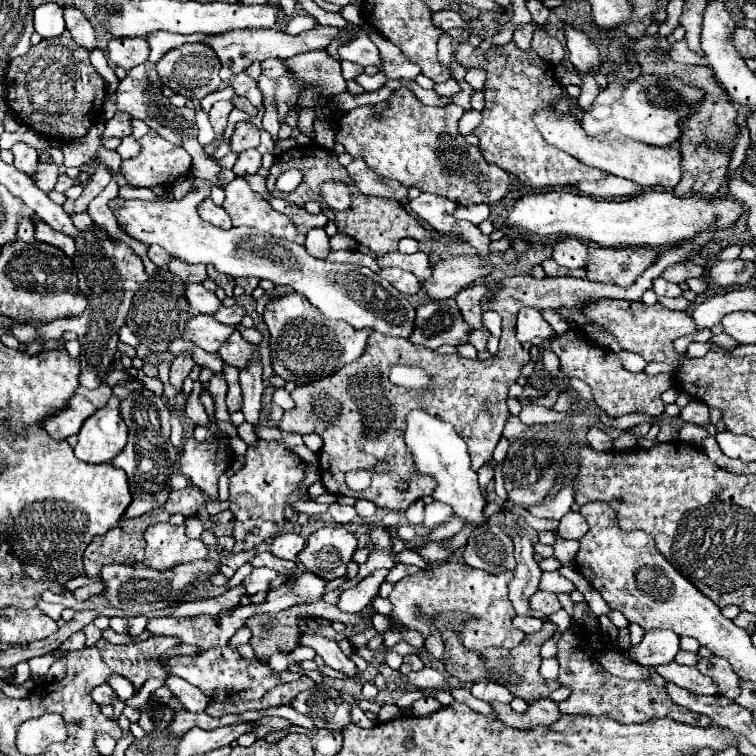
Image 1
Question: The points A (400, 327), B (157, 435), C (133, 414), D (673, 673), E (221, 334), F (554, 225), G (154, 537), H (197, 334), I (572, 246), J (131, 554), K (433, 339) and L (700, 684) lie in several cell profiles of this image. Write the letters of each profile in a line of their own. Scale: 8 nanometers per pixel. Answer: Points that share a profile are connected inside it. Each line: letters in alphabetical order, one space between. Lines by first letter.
A
B C
D L
E H
F
G
I
J
K

